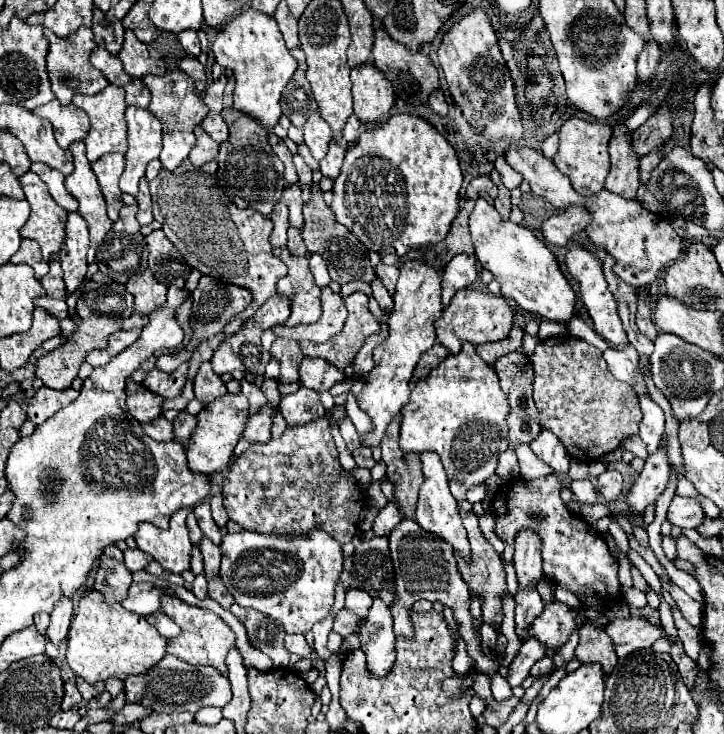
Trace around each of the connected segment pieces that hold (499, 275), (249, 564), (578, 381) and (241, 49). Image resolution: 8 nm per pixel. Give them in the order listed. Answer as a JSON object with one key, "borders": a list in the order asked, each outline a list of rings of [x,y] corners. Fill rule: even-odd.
{"borders":[[[[480,197],[470,215],[470,233],[478,263],[494,275],[506,299],[514,299],[522,309],[556,323],[568,323],[574,317],[576,295],[562,275],[554,253],[530,229],[502,221],[498,211]]],[[[240,531],[234,535],[224,535],[222,543],[222,565],[220,577],[226,589],[232,593],[238,605],[256,609],[284,625],[286,633],[308,633],[314,623],[322,621],[334,603],[334,587],[342,573],[342,545],[336,543],[324,531],[310,531],[310,535],[302,537],[276,537],[276,535],[260,535],[254,531]]],[[[572,335],[552,337],[552,339],[538,341],[536,351],[530,357],[530,361],[534,369],[532,387],[534,387],[534,403],[540,413],[540,425],[542,429],[552,431],[560,439],[560,443],[566,447],[572,459],[582,461],[582,463],[588,463],[588,459],[598,461],[604,455],[618,449],[626,437],[632,437],[638,433],[638,423],[642,421],[638,397],[634,389],[630,389],[630,385],[614,379],[614,375],[606,367],[606,361],[600,349]]],[[[252,9],[244,11],[222,27],[222,31],[216,35],[216,41],[212,43],[212,53],[218,65],[232,69],[234,73],[234,109],[256,119],[264,129],[272,131],[282,115],[282,91],[296,71],[296,59],[286,49],[274,17],[260,15]]]]}

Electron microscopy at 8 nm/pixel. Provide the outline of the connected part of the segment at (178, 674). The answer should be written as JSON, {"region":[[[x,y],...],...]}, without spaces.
{"region":[[[166,655],[156,663],[156,667],[148,669],[140,675],[130,675],[124,679],[124,691],[126,691],[126,703],[138,703],[146,709],[152,709],[156,713],[170,713],[176,709],[186,709],[188,713],[196,713],[202,707],[224,707],[232,699],[230,683],[224,683],[226,679],[216,671],[214,667],[192,667],[172,655]]]}

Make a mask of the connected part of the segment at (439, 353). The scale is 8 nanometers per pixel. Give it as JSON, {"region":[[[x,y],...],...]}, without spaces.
{"region":[[[434,343],[434,347],[430,347],[426,353],[422,353],[422,357],[420,357],[420,361],[418,361],[416,369],[414,369],[412,387],[414,387],[414,381],[416,381],[416,379],[426,377],[446,355],[448,355],[448,351],[446,351],[446,347],[440,345],[440,343]]]}

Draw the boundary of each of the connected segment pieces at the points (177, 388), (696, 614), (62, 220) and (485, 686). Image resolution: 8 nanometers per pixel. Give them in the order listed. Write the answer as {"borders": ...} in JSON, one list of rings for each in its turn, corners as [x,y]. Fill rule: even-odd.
{"borders":[[[[182,363],[174,373],[162,373],[160,369],[152,369],[142,381],[142,385],[164,399],[178,397],[186,383],[186,373],[188,373],[188,363]]],[[[660,579],[660,583],[662,583],[662,589],[668,591],[670,597],[676,601],[676,605],[680,607],[682,615],[686,617],[686,621],[688,621],[690,625],[694,625],[694,627],[700,627],[700,623],[702,623],[702,605],[700,605],[698,601],[690,599],[690,597],[688,597],[678,585],[674,585],[672,581],[668,583],[668,581],[662,581],[662,579]]],[[[32,171],[24,173],[20,177],[20,183],[26,193],[26,199],[32,205],[30,219],[20,229],[20,235],[38,241],[42,255],[48,261],[52,253],[60,251],[68,213],[50,197],[48,187],[42,183],[42,179],[36,173]]],[[[474,673],[474,691],[476,691],[476,697],[480,699],[494,699],[492,693],[490,693],[490,683],[488,683],[488,677],[486,675],[480,675],[480,673]]]]}

